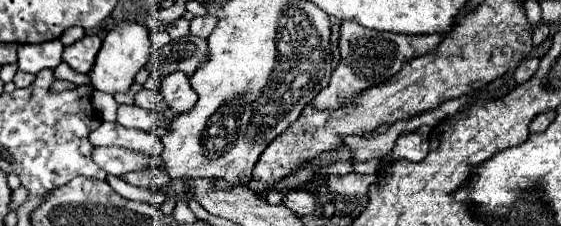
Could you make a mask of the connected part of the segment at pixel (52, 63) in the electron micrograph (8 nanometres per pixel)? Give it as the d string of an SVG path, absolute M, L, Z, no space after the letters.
M58 39L42 45L18 45L18 69L26 73L54 69L62 61L62 49L64 45Z

